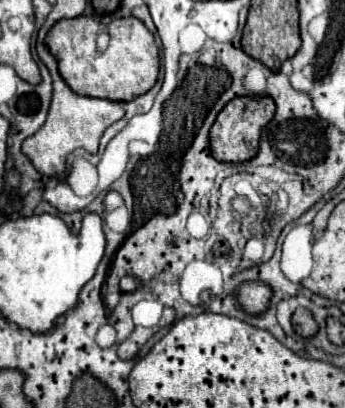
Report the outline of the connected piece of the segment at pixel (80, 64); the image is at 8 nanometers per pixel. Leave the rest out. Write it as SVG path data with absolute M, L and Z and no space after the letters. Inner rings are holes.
M77 16L71 20L59 20L47 34L47 46L57 58L59 72L73 92L81 96L107 98L115 102L129 102L147 90L151 90L159 76L159 48L153 34L145 24L135 18L117 18L103 26L91 16ZM97 34L109 34L109 46L103 54L97 54Z

